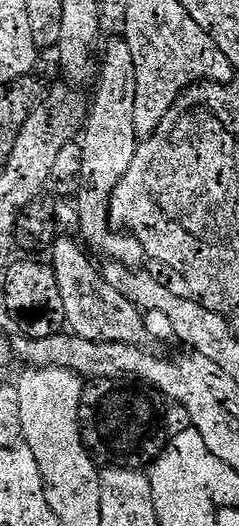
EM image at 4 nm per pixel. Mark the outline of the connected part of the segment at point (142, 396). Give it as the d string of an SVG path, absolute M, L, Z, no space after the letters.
M127 378L92 379L83 386L78 428L86 451L99 464L142 471L162 456L168 439L165 434L162 436L162 423L146 391L143 384Z

